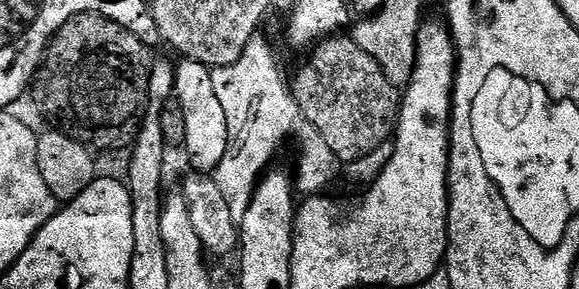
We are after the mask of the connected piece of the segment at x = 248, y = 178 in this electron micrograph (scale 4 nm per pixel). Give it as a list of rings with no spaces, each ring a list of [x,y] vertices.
[[[258,34],[247,42],[239,62],[231,66],[212,69],[215,82],[215,95],[223,106],[223,115],[227,117],[227,154],[223,162],[211,173],[213,181],[219,186],[231,218],[241,221],[251,206],[253,192],[257,182],[265,175],[273,155],[281,148],[288,136],[297,139],[297,172],[295,188],[302,197],[322,195],[333,180],[333,167],[339,164],[331,146],[323,142],[323,134],[307,122],[301,108],[295,102],[290,85],[281,77],[277,69],[277,56],[264,34]]]

